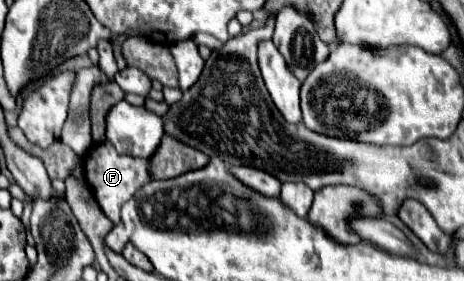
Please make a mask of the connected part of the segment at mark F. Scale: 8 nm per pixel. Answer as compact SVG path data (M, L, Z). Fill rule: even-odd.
M107 141L93 145L85 157L83 157L83 167L85 167L85 179L93 191L95 201L103 209L103 213L117 225L121 221L121 207L133 197L133 193L149 181L149 165L147 159L135 159L135 157L123 157L115 153L113 145L107 145Z

